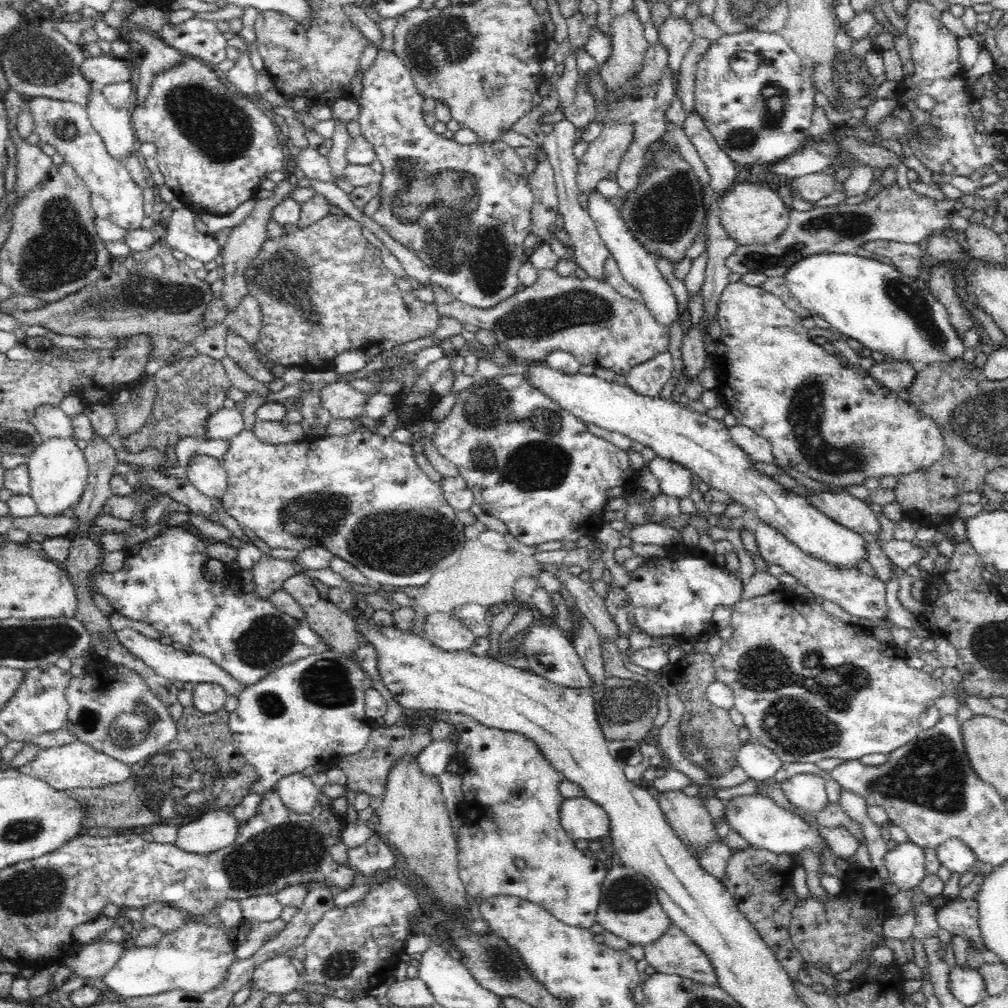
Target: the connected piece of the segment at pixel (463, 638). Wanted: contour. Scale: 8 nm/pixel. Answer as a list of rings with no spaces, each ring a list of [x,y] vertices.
[[[452,613],[428,614],[424,624],[424,636],[448,653],[465,652],[477,641],[477,637]]]

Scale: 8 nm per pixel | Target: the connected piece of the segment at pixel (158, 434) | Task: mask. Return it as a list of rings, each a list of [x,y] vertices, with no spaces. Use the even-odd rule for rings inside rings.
[[[200,355],[194,357],[180,358],[176,364],[167,364],[162,367],[155,374],[155,389],[153,409],[151,415],[146,419],[146,422],[138,429],[138,432],[133,432],[130,437],[123,441],[126,450],[137,453],[146,450],[147,448],[160,449],[164,451],[166,460],[164,464],[158,464],[161,467],[176,467],[178,466],[177,455],[175,454],[175,448],[177,442],[184,437],[194,437],[194,439],[210,439],[207,436],[205,424],[207,418],[217,410],[223,407],[223,402],[227,398],[226,391],[233,386],[224,371],[224,366],[221,361],[214,358]]]

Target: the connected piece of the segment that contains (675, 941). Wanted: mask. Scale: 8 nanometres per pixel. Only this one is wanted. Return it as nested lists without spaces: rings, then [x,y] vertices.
[[[674,924],[643,949],[645,959],[656,972],[673,972],[697,982],[718,985],[710,958]]]

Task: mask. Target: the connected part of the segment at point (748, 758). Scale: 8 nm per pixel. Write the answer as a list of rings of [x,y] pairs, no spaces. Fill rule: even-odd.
[[[752,736],[740,747],[736,760],[737,765],[746,771],[748,778],[760,781],[772,780],[783,763],[772,749],[755,744]]]

